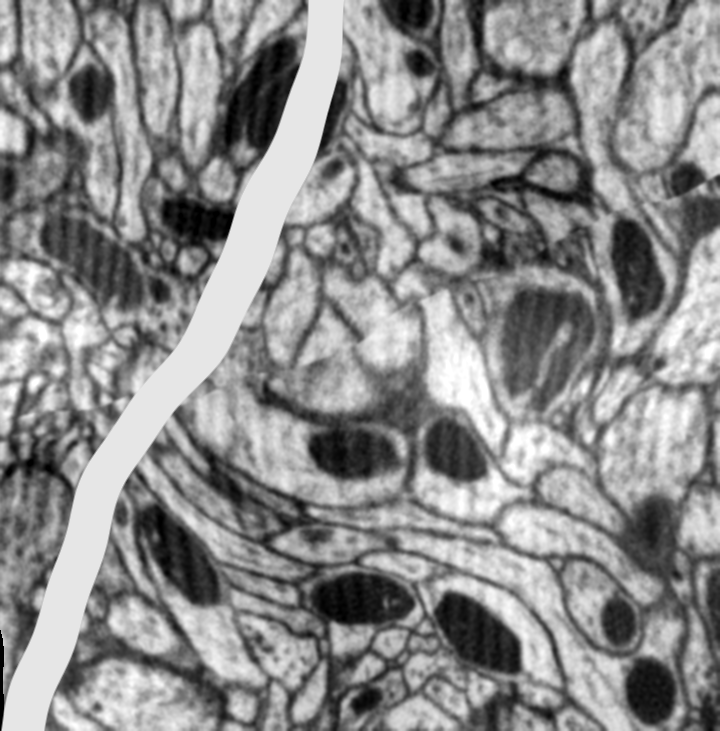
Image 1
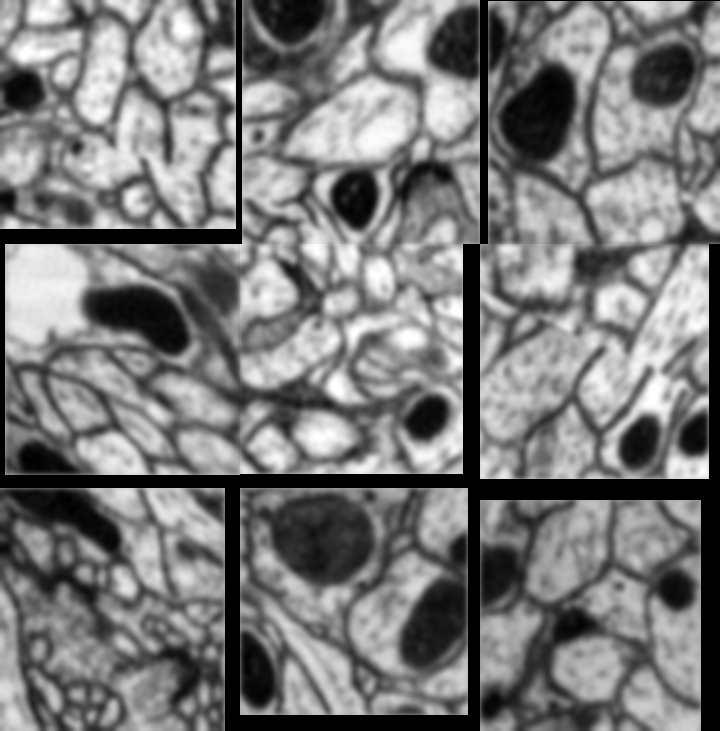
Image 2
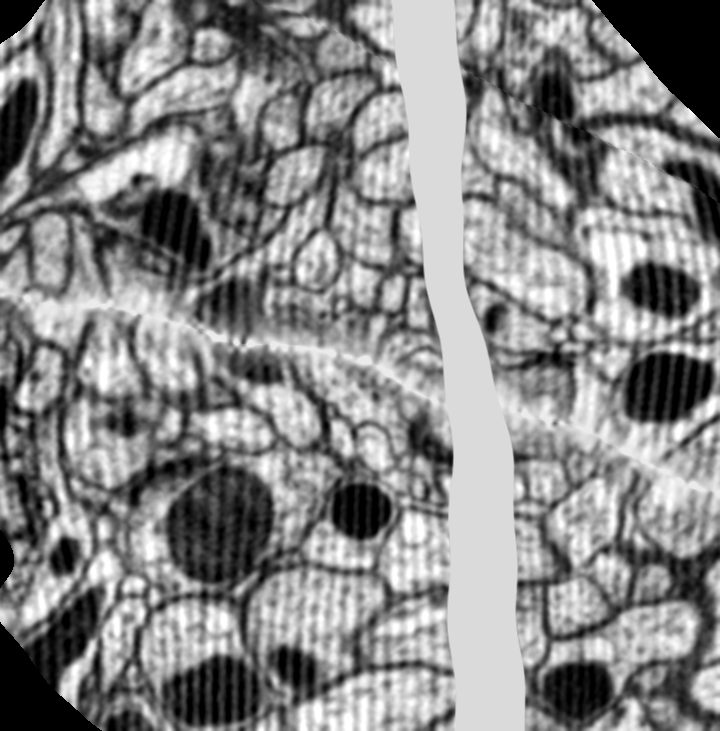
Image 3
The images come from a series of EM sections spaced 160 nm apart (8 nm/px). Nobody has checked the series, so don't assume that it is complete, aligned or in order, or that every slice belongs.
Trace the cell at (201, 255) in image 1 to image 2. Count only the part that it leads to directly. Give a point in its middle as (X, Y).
(99, 164)

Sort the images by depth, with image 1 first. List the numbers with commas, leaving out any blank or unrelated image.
1, 2, 3

